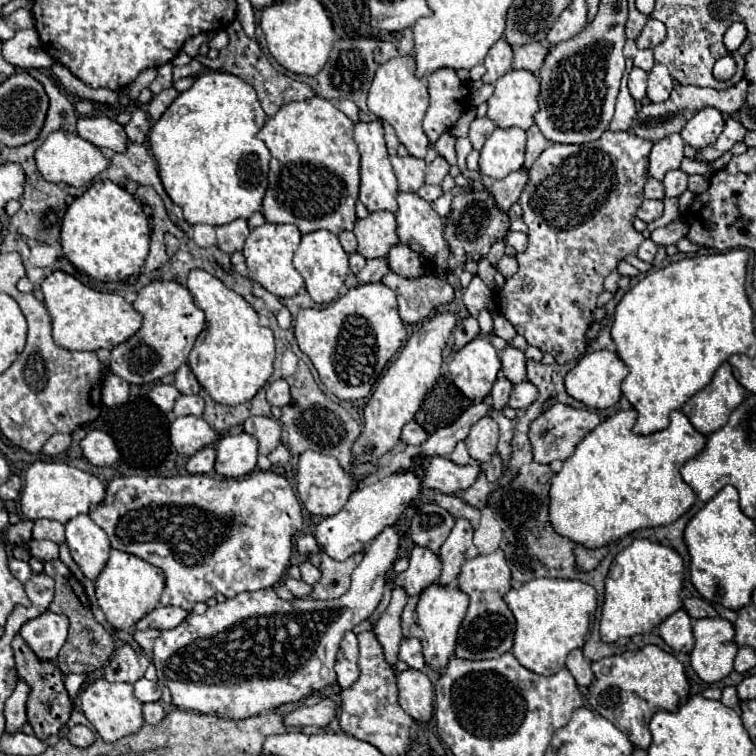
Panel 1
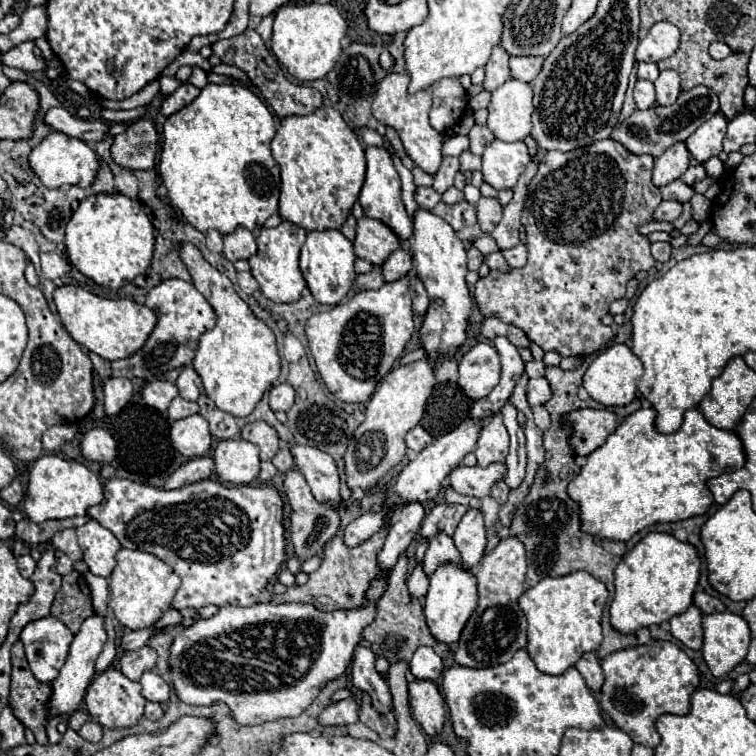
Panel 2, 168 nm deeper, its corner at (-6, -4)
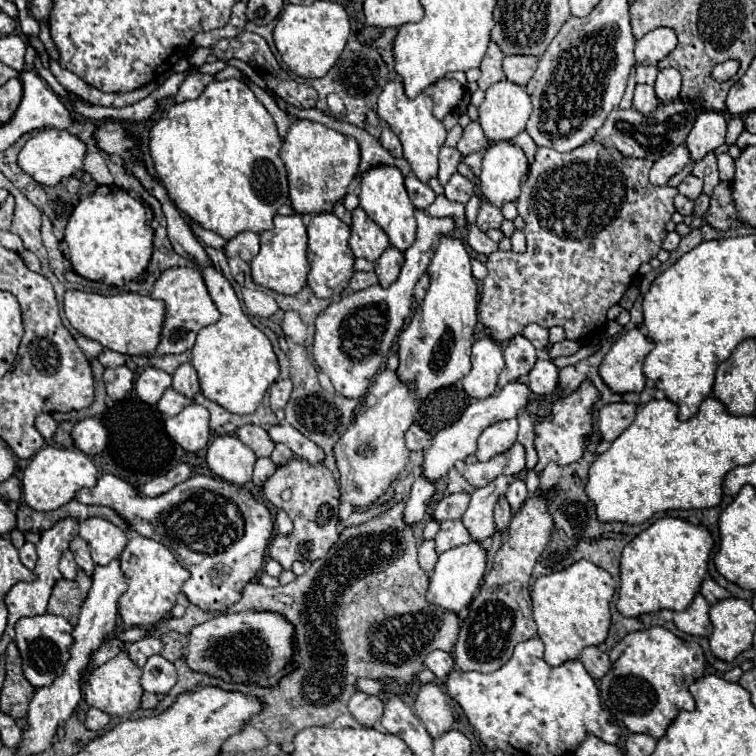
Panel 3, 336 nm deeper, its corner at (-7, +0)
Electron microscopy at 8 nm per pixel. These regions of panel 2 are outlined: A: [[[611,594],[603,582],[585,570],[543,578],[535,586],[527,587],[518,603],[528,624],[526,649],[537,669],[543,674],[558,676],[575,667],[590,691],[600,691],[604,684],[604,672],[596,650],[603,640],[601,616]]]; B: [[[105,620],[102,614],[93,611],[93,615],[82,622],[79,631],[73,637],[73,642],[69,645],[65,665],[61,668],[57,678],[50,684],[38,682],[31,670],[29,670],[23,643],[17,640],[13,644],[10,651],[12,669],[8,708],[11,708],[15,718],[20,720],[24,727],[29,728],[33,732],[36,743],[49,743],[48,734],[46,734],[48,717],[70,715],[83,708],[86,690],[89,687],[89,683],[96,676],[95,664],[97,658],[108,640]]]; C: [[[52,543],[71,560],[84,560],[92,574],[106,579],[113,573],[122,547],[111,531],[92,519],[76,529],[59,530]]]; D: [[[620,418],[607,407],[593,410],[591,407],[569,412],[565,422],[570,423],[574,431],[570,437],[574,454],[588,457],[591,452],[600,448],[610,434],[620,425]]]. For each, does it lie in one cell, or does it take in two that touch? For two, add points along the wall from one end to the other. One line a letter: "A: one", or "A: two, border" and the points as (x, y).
A: two, border (595, 651), (586, 651), (574, 664), (575, 666)
B: two, border (50, 684), (50, 694), (45, 704), (48, 716)
C: two, border (76, 529), (75, 533), (78, 546), (82, 552), (82, 559)
D: one

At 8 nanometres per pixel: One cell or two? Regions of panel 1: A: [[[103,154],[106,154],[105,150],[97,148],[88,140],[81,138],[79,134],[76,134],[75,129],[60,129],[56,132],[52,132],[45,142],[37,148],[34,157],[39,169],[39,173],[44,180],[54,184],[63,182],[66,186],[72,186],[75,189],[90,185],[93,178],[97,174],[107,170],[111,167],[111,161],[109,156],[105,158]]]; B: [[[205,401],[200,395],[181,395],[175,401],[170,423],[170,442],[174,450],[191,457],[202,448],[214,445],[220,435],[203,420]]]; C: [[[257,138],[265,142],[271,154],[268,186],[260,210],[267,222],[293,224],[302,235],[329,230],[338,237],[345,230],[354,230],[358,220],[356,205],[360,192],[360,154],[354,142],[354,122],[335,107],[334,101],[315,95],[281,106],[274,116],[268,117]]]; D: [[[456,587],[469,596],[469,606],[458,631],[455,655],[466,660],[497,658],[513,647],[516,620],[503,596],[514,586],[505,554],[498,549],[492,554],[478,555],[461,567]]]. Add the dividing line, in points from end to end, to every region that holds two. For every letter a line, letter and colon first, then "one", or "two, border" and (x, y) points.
A: one
B: two, border (173, 417), (188, 414), (201, 417)
C: one
D: one

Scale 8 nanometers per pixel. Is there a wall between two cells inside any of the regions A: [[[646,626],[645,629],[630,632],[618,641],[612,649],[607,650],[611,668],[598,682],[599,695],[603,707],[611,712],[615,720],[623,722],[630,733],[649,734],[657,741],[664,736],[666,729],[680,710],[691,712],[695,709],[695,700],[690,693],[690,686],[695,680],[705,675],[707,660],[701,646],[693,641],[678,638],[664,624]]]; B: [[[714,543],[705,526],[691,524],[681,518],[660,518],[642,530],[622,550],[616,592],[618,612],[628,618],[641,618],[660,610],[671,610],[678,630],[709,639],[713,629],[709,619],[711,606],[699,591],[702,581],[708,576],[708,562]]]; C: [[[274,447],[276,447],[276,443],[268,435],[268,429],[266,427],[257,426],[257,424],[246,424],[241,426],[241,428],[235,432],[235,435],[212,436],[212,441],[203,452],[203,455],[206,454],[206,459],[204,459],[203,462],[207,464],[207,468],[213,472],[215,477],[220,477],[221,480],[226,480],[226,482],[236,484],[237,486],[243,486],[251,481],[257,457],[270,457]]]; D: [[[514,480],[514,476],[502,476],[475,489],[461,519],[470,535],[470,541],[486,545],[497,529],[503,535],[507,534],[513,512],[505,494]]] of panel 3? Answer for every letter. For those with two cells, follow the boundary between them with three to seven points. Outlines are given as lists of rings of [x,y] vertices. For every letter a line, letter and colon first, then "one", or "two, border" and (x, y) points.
A: one
B: two, border (698, 593), (687, 607), (673, 611)
C: two, border (235, 435), (247, 445), (257, 456)
D: two, border (504, 495), (502, 494), (494, 502), (492, 508), (492, 517), (497, 528)

